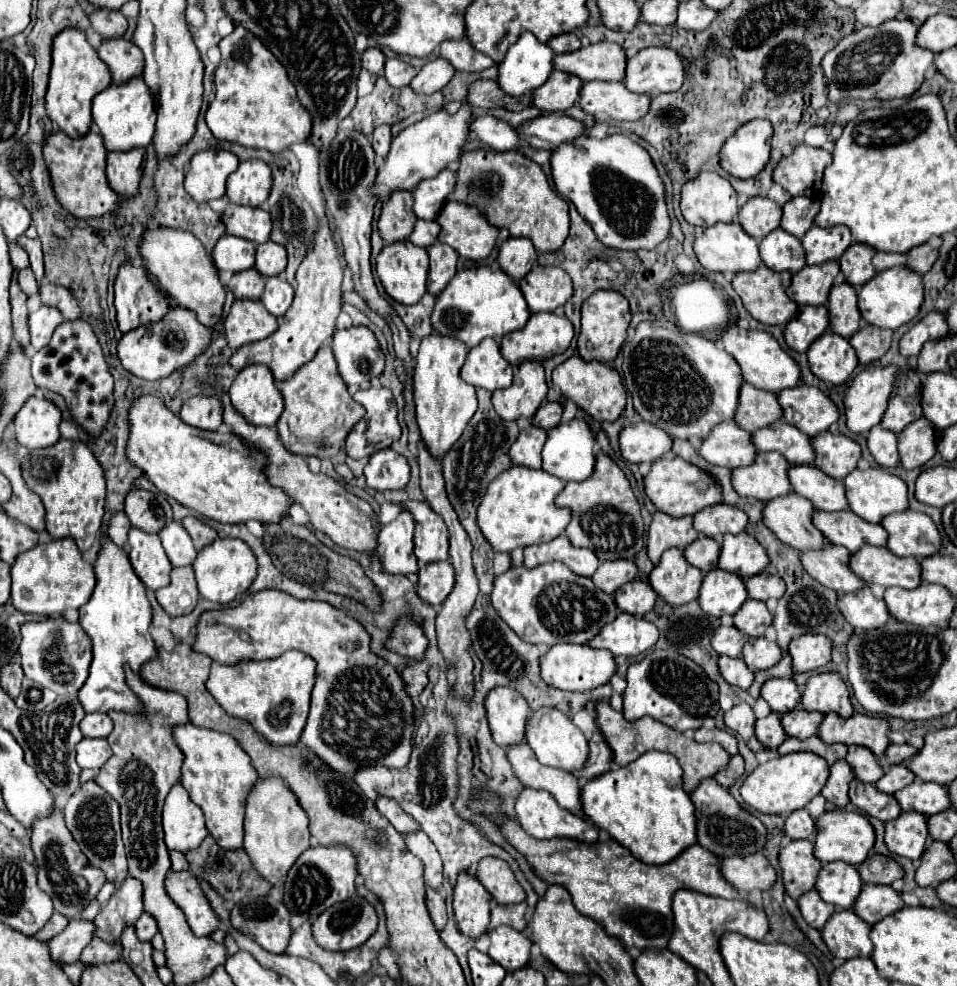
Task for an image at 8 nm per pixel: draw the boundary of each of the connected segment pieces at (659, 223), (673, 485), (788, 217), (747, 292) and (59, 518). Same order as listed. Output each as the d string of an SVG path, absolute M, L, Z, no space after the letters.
M620 133L604 139L580 135L552 151L550 171L556 191L576 205L604 245L638 251L654 249L668 237L670 219L664 203L664 183L646 149L630 137Z
M662 457L654 461L650 467L650 473L644 477L644 491L658 511L664 511L672 517L694 515L704 507L710 507L722 501L720 485L708 473L698 469L696 465L684 463L684 459L680 457Z
M792 197L784 205L784 215L782 215L780 227L800 239L814 225L814 217L816 217L818 211L820 211L820 201L818 199Z
M762 265L758 271L750 271L750 273L736 273L734 279L732 279L732 287L734 291L738 293L738 297L742 299L746 311L760 323L766 323L766 325L788 325L790 319L796 315L798 311L798 305L786 295L786 289L790 285L790 279L792 275L788 271L784 273L776 273L776 271L770 271L766 265Z
M60 439L46 449L34 449L22 459L22 475L26 485L40 495L46 509L46 531L52 539L72 537L80 551L88 551L98 539L104 517L106 479L100 463L84 441Z

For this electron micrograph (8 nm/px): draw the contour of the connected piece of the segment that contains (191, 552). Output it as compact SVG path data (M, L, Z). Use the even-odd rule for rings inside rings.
M176 521L164 525L160 529L160 539L162 539L162 547L170 559L170 563L174 567L184 567L184 565L192 565L196 559L196 549L192 545L192 539L188 535L188 531L184 531L184 527Z

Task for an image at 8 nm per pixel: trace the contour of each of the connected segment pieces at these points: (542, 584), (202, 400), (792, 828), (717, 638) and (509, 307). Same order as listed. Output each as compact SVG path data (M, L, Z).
M552 561L540 567L512 567L496 575L492 587L492 607L520 639L552 647L554 643L588 643L606 623L616 619L612 595L600 591L588 577L574 575L564 563Z
M214 395L192 397L182 405L180 419L192 427L216 431L222 425L222 403Z
M798 809L798 811L788 815L788 819L784 823L784 833L792 841L796 841L796 839L810 839L812 841L812 837L814 837L814 819L810 817L810 813L806 809Z
M718 627L712 637L712 647L718 655L728 655L728 657L740 657L740 651L748 637L738 631L736 627Z
M466 267L458 271L436 297L430 321L438 335L460 339L468 349L472 349L486 337L500 341L504 335L518 331L526 325L528 317L530 309L520 287L502 269Z

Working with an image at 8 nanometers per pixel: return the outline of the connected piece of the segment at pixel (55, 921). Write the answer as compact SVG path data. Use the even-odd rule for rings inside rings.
M54 913L52 917L50 917L50 921L34 935L38 941L42 941L42 943L48 943L52 937L56 937L66 925L70 923L70 919L68 917L64 917L64 915L60 915L60 913Z

